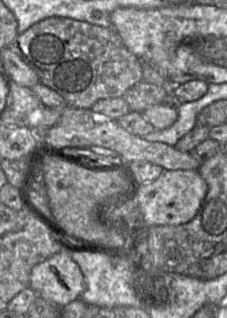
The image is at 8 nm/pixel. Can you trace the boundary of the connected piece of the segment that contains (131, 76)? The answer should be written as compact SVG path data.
M54 16L41 20L20 33L16 43L37 73L40 83L60 94L68 106L90 109L101 99L123 97L132 86L143 80L143 61L124 45L112 27Z

